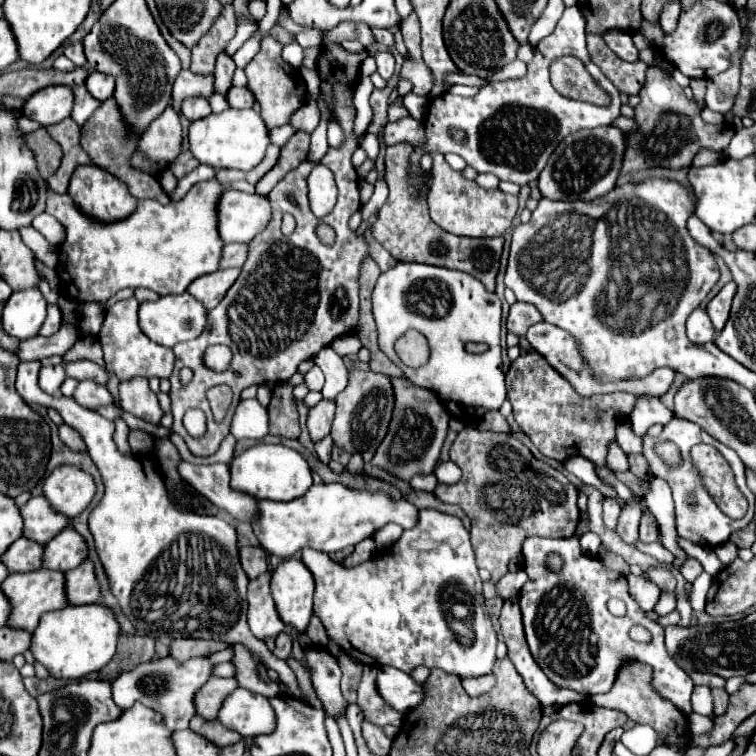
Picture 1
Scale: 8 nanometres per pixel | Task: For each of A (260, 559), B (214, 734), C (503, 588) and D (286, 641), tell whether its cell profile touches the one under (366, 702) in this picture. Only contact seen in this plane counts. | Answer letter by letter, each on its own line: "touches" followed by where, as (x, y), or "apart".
A: apart
B: apart
C: apart
D: apart

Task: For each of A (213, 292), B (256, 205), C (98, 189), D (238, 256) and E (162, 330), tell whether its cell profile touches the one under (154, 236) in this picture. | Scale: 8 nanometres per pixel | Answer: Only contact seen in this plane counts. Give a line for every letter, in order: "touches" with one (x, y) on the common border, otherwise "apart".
A: touches (199, 276)
B: touches (216, 218)
C: touches (97, 218)
D: touches (220, 256)
E: touches (173, 293)

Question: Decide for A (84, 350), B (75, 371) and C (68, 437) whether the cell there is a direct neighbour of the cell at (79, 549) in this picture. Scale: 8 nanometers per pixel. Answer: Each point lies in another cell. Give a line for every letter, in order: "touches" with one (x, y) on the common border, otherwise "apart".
A: apart
B: apart
C: apart

